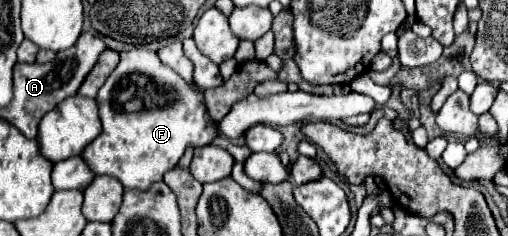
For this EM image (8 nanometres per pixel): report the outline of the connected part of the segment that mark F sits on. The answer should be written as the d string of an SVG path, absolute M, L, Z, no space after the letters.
M122 50L120 64L98 90L96 102L102 120L102 134L84 148L82 158L94 174L114 176L122 182L124 188L148 188L152 182L162 180L166 170L178 164L188 144L206 146L212 138L218 136L218 128L206 112L204 96L194 92L194 84L186 84L172 68L164 66L152 50Z

